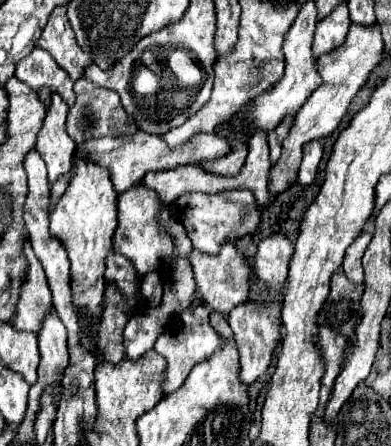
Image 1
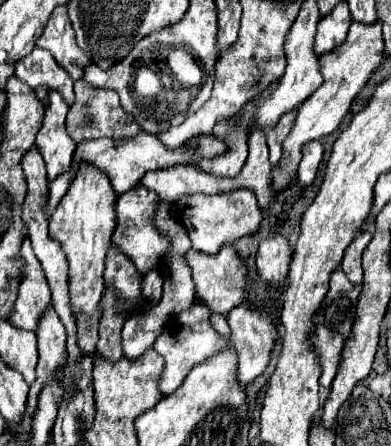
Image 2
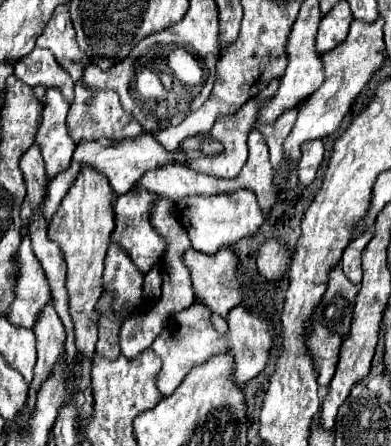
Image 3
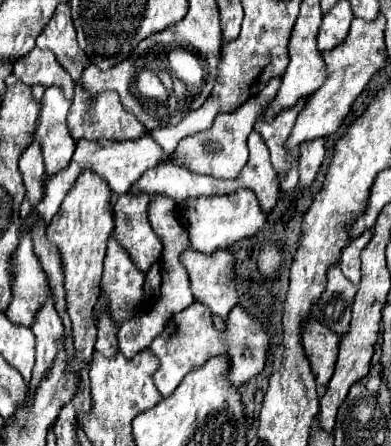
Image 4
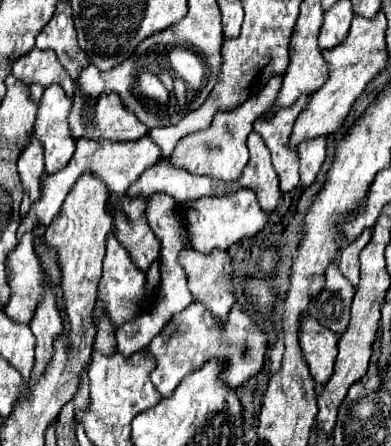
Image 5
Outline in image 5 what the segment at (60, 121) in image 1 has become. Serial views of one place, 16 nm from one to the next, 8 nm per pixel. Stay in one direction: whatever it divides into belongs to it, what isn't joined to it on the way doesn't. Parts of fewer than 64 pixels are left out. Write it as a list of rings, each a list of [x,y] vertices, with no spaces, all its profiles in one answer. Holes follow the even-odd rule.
[[[52,84],[44,90],[38,104],[34,132],[44,144],[46,172],[60,170],[74,154],[74,138],[68,128],[68,114],[72,100],[64,94],[60,84]]]

